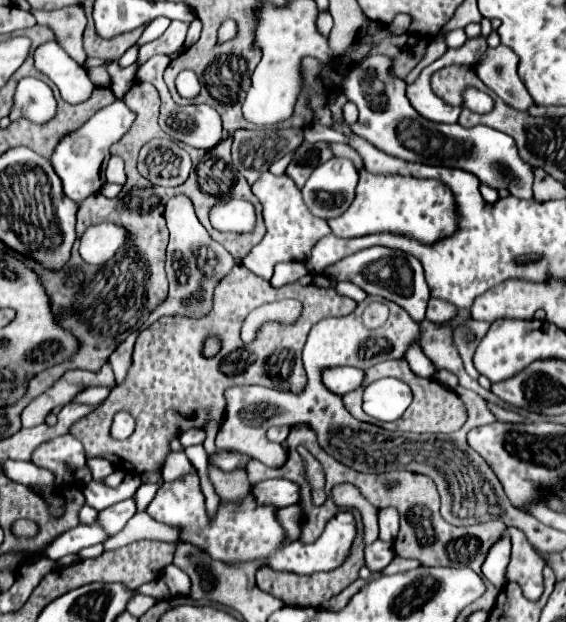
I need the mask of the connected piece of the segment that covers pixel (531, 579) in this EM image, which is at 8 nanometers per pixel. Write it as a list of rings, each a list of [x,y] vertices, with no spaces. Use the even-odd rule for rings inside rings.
[[[508,528],[512,538],[512,558],[506,568],[506,580],[520,584],[528,600],[540,598],[540,574],[544,568],[544,558],[528,542],[518,528]]]

